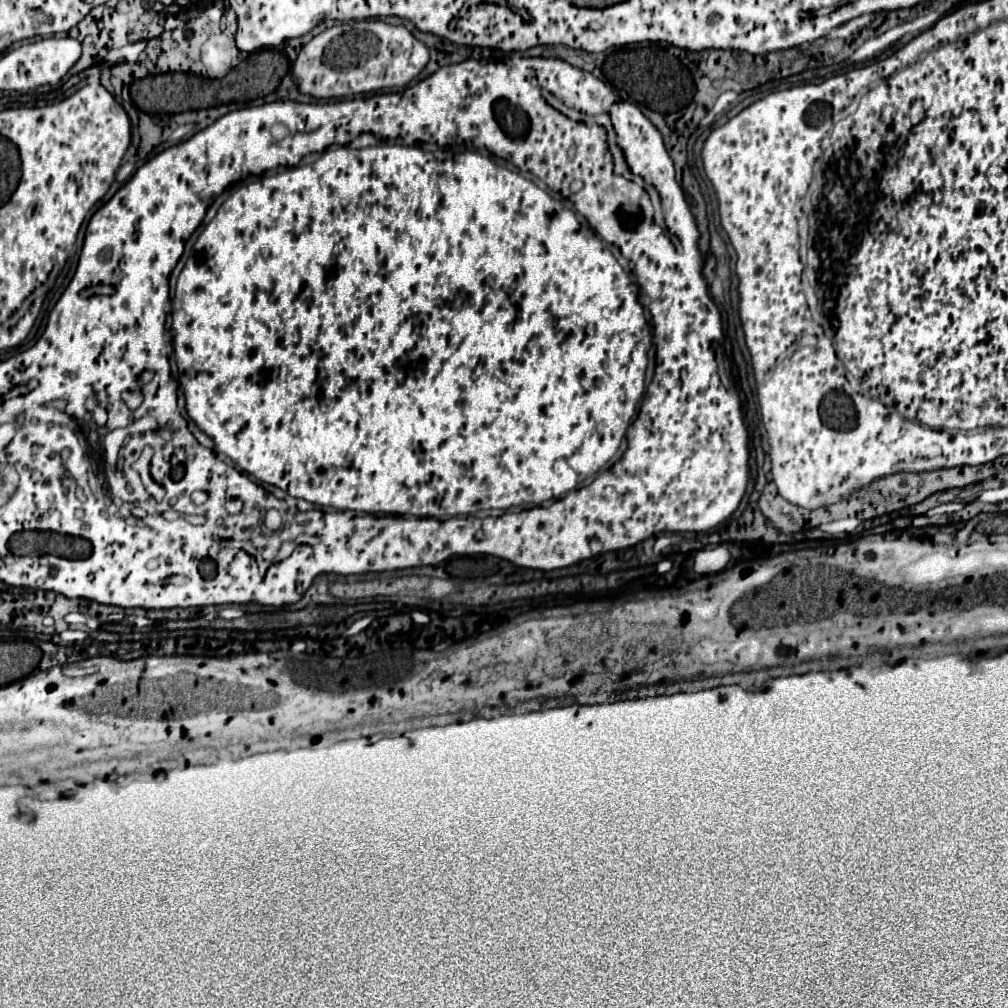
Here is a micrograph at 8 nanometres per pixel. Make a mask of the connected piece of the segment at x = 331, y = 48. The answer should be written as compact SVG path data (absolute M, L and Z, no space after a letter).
M365 19L365 21L355 21L355 25L351 23L333 25L331 29L325 29L323 33L313 37L307 45L301 47L295 63L291 65L291 75L299 81L297 89L303 95L311 95L317 99L331 99L331 97L349 97L357 93L371 93L389 87L405 87L413 77L421 73L427 61L429 61L427 47L421 41L417 41L405 27L389 25L375 19Z

